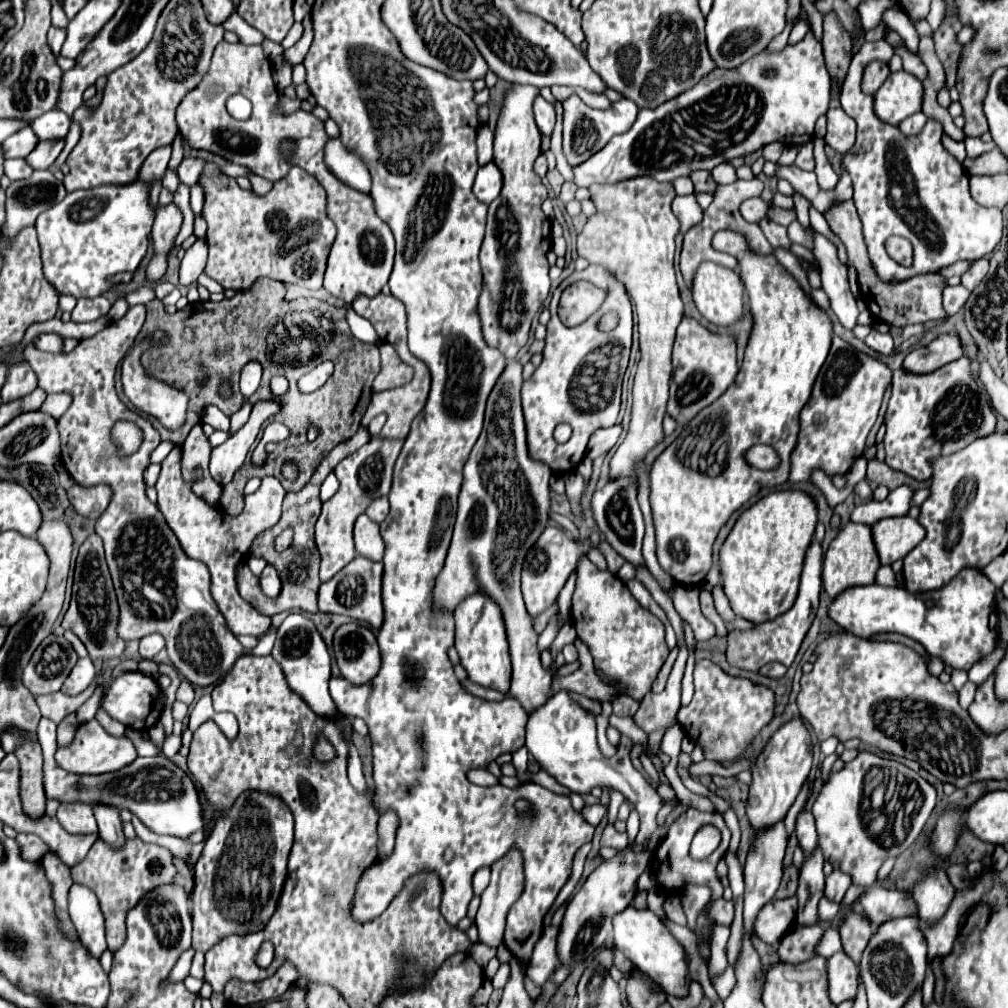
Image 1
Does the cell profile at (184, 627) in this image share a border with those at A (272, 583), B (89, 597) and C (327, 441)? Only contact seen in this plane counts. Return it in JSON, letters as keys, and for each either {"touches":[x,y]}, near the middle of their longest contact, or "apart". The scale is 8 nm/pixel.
{"A":"apart","B":{"touches":[114,588]},"C":{"touches":[145,315]}}

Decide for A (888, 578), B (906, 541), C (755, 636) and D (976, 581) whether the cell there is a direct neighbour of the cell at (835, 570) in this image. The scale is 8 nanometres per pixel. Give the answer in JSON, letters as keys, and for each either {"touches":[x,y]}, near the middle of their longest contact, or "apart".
{"A":{"touches":[875,573]},"B":{"touches":[875,547]},"C":{"touches":[821,572]},"D":{"touches":[850,587]}}

